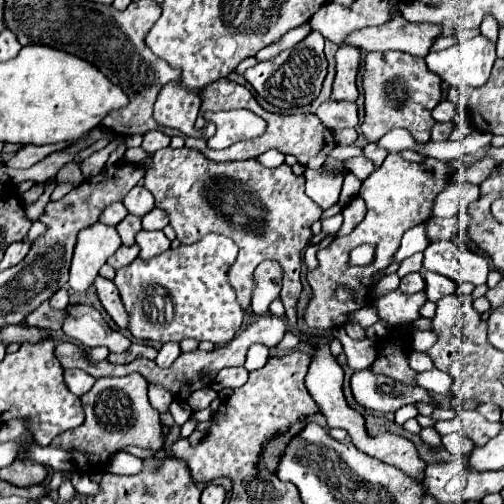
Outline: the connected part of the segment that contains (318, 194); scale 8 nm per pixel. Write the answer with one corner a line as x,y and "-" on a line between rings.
307,169
305,171
307,179
307,197
313,199
323,211
333,207
339,201
341,193
341,175
321,175
321,169

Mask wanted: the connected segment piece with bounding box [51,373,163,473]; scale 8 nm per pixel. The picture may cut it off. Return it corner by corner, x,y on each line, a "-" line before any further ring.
131,373
127,377
101,377
95,381
91,391
81,397
85,409
85,421
81,427
65,431
53,439
51,445
69,451
75,459
79,471
99,471
105,467
109,457
119,451
121,447
135,445
135,447
163,447
159,411
151,407
147,397
147,381
139,373

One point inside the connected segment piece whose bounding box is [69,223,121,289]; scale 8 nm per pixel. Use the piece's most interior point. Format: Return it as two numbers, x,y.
96,243

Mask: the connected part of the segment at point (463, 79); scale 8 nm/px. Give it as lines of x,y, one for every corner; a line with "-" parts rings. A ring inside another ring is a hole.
477,35
445,51
431,51
425,57
429,71
439,75
441,81
451,87
479,87
491,75
495,63
495,43
487,37

